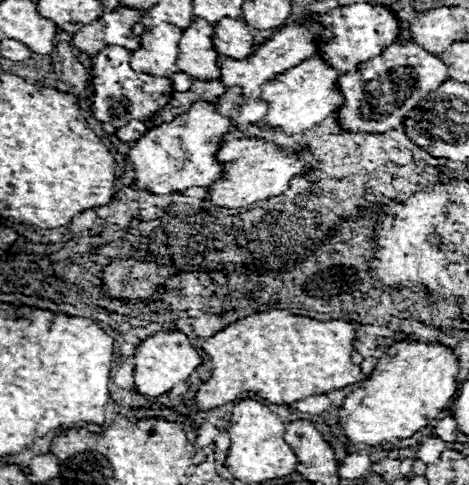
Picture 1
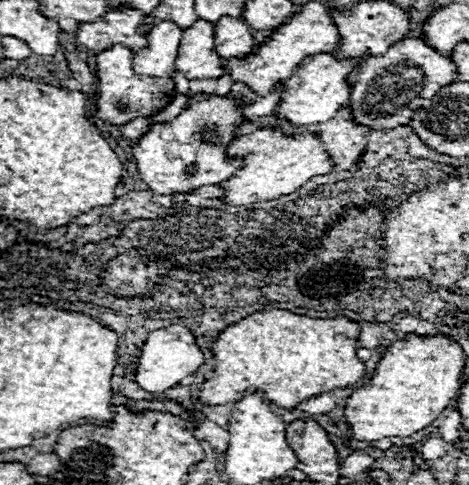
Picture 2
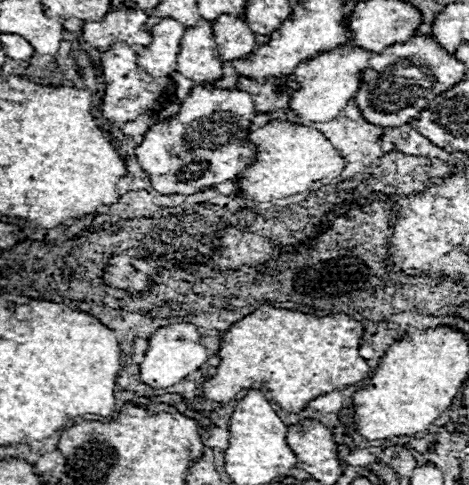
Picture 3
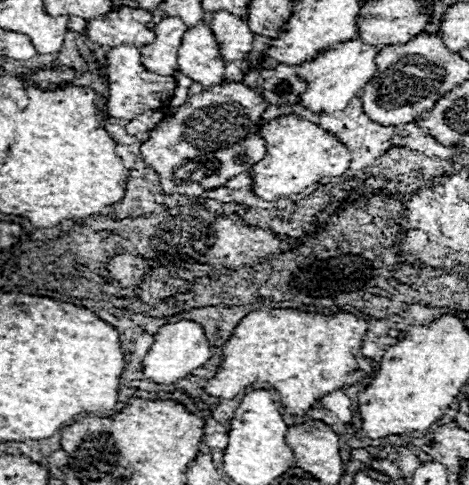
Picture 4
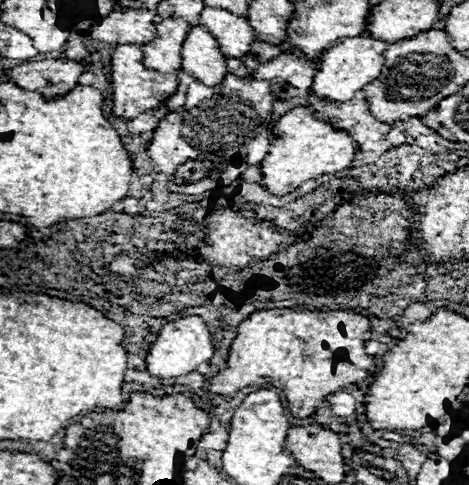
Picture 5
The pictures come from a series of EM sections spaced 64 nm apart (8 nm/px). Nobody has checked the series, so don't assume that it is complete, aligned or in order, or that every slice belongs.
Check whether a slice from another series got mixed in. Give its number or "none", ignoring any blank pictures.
none

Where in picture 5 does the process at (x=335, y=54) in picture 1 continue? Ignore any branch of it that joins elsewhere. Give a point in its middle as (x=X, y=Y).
(x=400, y=16)

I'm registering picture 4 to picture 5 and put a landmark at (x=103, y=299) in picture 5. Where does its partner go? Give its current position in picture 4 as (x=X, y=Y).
(x=103, y=299)

